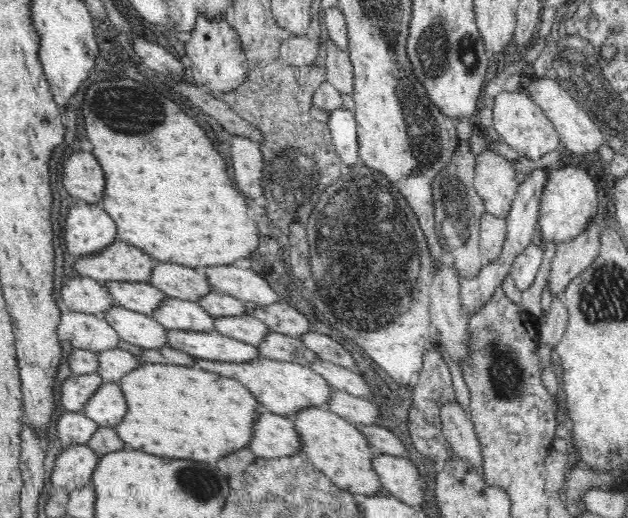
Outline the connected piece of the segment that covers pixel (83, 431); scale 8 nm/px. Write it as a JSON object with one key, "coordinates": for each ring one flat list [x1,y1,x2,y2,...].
{"coordinates":[[64,411,56,422,57,442,64,446,81,444,90,440,94,431,98,428,93,420,90,420,82,411]]}

